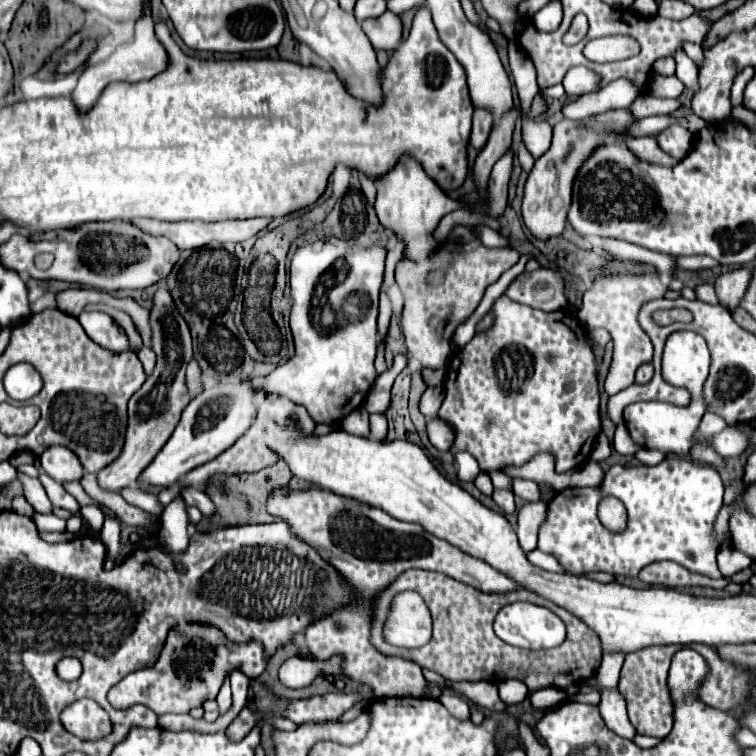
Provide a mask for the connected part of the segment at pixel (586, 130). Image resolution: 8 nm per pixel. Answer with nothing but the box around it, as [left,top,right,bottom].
[522,108,636,238]

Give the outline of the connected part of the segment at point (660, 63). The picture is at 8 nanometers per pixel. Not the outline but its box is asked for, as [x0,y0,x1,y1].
[653,56,676,76]

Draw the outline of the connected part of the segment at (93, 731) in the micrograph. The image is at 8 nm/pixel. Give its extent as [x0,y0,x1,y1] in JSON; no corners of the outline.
[62,700,112,740]

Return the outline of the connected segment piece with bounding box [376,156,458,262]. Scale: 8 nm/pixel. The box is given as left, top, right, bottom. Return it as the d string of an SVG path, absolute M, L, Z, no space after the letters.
M400 158L396 168L376 180L378 196L376 196L376 214L380 218L380 224L388 228L396 240L404 242L404 256L416 262L424 262L432 256L432 252L438 248L438 240L434 238L434 230L442 216L458 208L458 200L452 200L446 196L434 180L428 178L428 174L420 168L420 164L414 158Z

